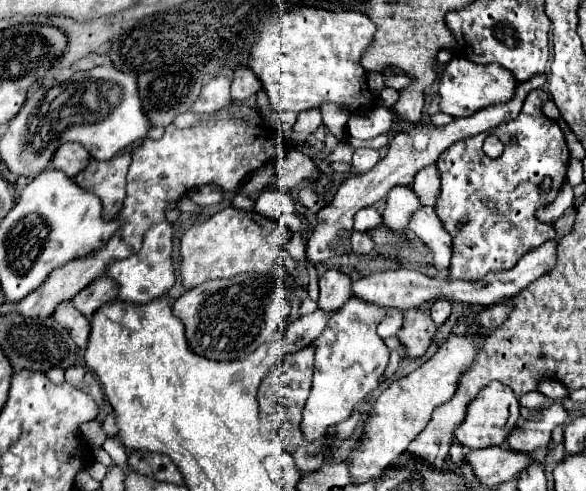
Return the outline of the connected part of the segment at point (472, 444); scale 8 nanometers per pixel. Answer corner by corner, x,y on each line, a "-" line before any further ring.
489,383
485,389
481,389
477,393
477,397
467,405
467,413
465,419
461,421
461,425
455,429
455,439
469,447
469,449
483,449
483,447
493,447
493,445
503,445
505,435
509,435
507,431
507,423
513,421
513,427
519,419
519,403
517,397
513,395
513,391
509,391
509,387
505,387
503,383

